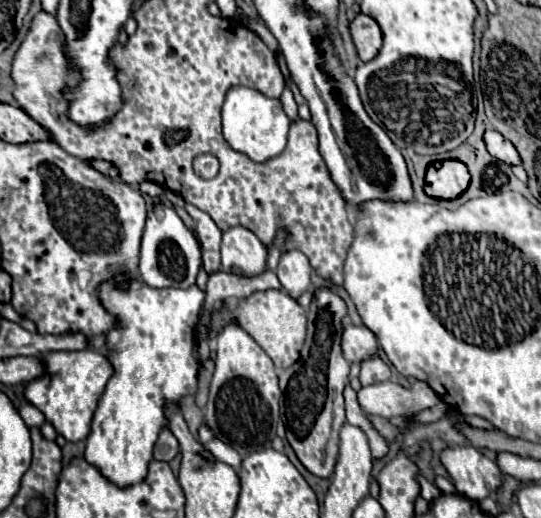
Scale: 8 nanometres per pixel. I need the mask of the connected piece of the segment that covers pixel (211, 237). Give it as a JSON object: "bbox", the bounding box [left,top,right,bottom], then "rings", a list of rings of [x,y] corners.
{"bbox":[185,203,221,273],"rings":[[[185,203],[187,213],[193,217],[195,225],[197,225],[197,235],[203,247],[203,257],[207,257],[205,261],[205,271],[213,273],[219,271],[219,245],[221,245],[221,229],[215,225],[215,221],[201,209],[193,207],[191,203]]]}

